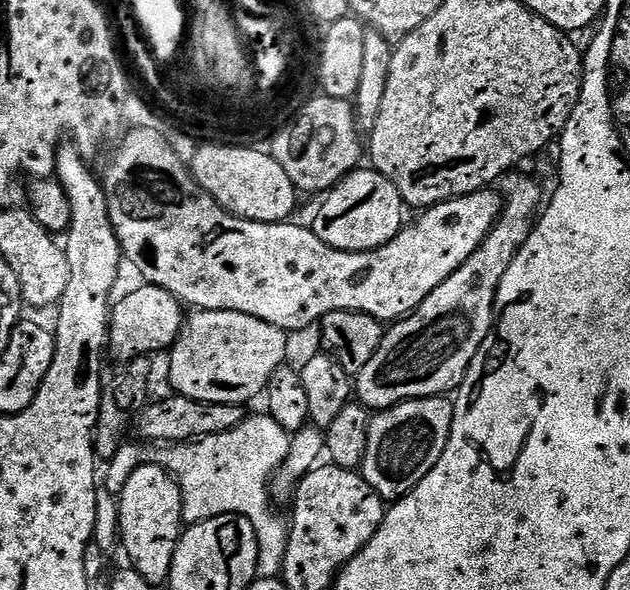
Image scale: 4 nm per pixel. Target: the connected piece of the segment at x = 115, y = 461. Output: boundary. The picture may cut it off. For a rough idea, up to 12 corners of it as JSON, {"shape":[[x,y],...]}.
{"shape":[[271,415],[194,442],[124,444],[117,479],[155,463],[183,521],[240,514],[282,571],[289,522],[271,479],[292,435]]}

